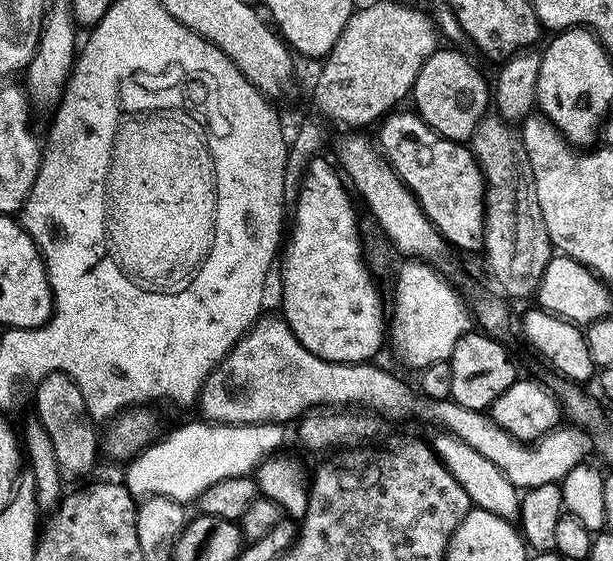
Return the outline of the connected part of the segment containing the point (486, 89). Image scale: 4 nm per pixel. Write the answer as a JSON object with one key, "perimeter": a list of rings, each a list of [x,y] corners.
{"perimeter":[[[439,48],[424,60],[424,68],[420,68],[420,76],[416,76],[416,84],[412,91],[413,109],[425,120],[441,138],[447,138],[453,142],[469,143],[474,137],[476,124],[480,124],[482,118],[487,117],[492,106],[492,86],[486,78],[458,51],[458,48]]]}

